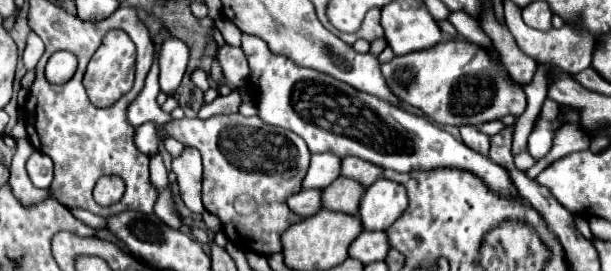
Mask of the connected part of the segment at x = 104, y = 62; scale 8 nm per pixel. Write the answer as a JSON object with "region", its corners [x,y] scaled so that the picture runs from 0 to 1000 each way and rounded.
{"region":[[[178,118],[169,140],[169,162],[155,192],[155,207],[149,214],[139,288],[136,288],[136,310],[139,310],[146,369],[159,399],[178,399],[201,347],[208,347],[214,332],[218,280],[221,280],[221,170],[218,170],[214,140],[205,118]]]}

